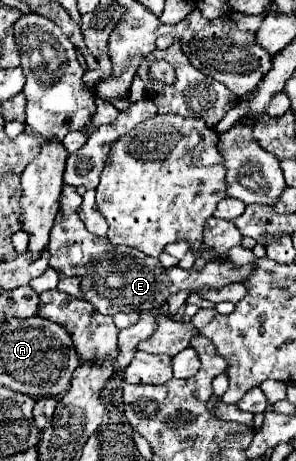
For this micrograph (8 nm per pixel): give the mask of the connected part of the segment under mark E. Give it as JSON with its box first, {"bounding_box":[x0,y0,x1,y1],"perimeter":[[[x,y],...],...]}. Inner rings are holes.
{"bounding_box":[49,186,255,314],"perimeter":[[[65,186],[59,198],[59,210],[63,212],[63,218],[59,224],[51,230],[51,242],[49,252],[51,260],[49,266],[55,270],[61,270],[67,276],[79,276],[81,278],[81,290],[99,312],[103,314],[117,314],[117,312],[151,312],[161,308],[171,294],[177,290],[193,290],[197,292],[203,286],[221,288],[233,282],[243,282],[249,278],[255,270],[255,266],[231,266],[231,262],[209,262],[201,272],[197,270],[165,270],[159,262],[159,258],[145,256],[139,250],[131,248],[115,248],[107,238],[99,238],[91,234],[85,224],[81,222],[77,210],[81,206],[81,196],[75,192],[73,186]]]}

